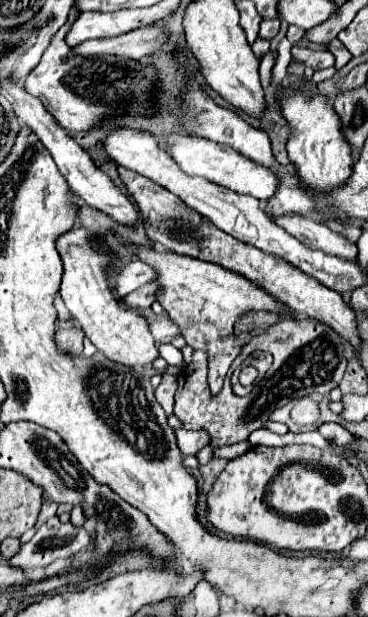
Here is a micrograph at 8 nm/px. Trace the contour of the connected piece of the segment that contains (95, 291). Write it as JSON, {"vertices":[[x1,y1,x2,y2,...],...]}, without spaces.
{"vertices":[[67,232,57,240,57,250,63,260,61,296,65,306,99,352,125,366,145,366,159,356,155,340,147,328,145,318,121,306,117,294,113,294,113,288,105,278,109,256,105,256,101,248,91,246,89,238,91,236,85,236,83,232]]}

